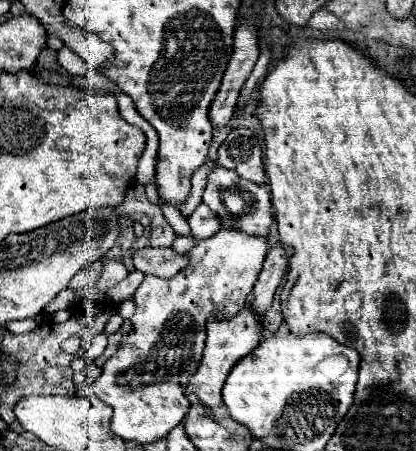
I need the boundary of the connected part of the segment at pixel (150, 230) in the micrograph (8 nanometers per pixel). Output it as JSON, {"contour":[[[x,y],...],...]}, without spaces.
{"contour":[[[134,182],[128,188],[124,202],[118,206],[118,214],[130,214],[134,220],[138,220],[144,226],[144,234],[136,238],[134,250],[148,246],[156,246],[156,248],[172,246],[176,234],[172,226],[166,222],[160,206],[148,202],[142,182]]]}

